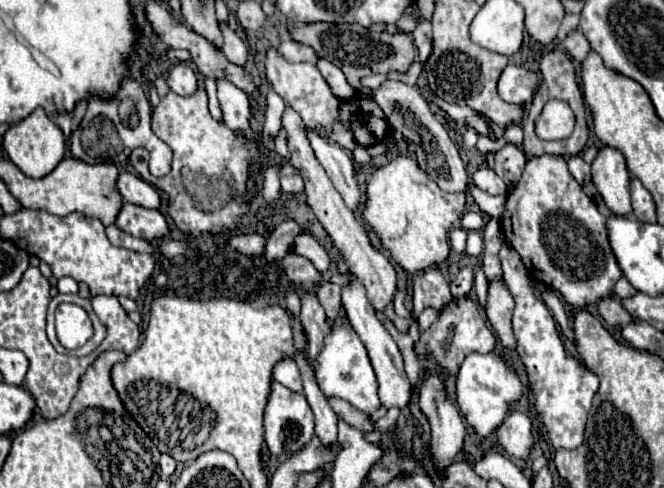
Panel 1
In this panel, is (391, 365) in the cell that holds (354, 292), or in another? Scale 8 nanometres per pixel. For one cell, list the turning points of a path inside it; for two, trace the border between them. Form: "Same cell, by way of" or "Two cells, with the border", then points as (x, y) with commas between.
Same cell, by way of (389, 365)

